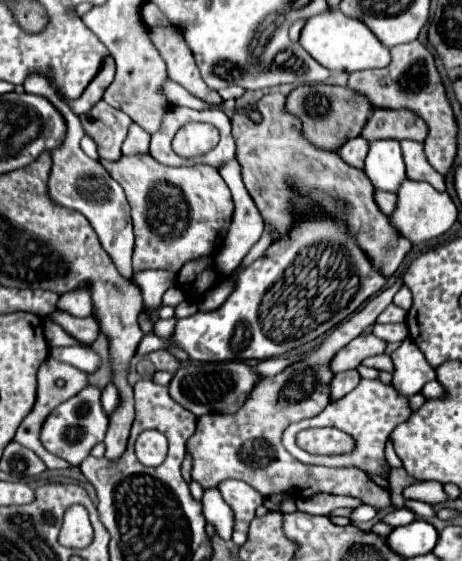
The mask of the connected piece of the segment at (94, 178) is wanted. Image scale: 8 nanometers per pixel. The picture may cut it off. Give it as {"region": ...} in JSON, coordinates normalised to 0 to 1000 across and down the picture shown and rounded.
{"region":[[[67,137],[54,144],[54,162],[67,169],[93,169],[102,173],[102,180],[110,187],[119,187],[119,194],[136,205],[145,237],[141,251],[115,269],[115,301],[110,301],[110,316],[106,316],[106,344],[119,355],[119,362],[145,369],[145,373],[162,373],[171,380],[180,380],[193,398],[201,401],[219,440],[232,447],[232,455],[240,458],[245,472],[253,476],[258,490],[266,497],[284,497],[288,494],[286,453],[288,453],[288,401],[284,398],[284,383],[279,383],[279,362],[271,355],[266,333],[240,319],[240,312],[227,308],[223,294],[214,294],[214,287],[193,283],[180,269],[175,269],[173,251],[184,242],[173,212],[154,194],[132,180],[115,155],[93,141],[93,137]]]}

